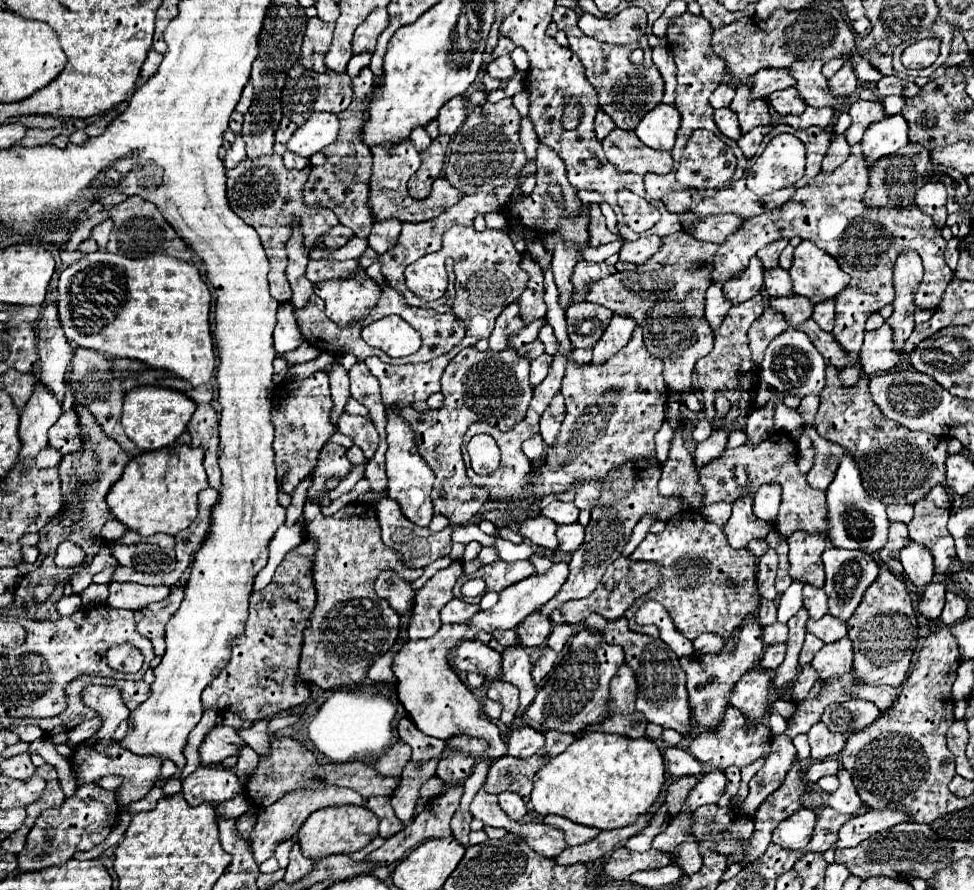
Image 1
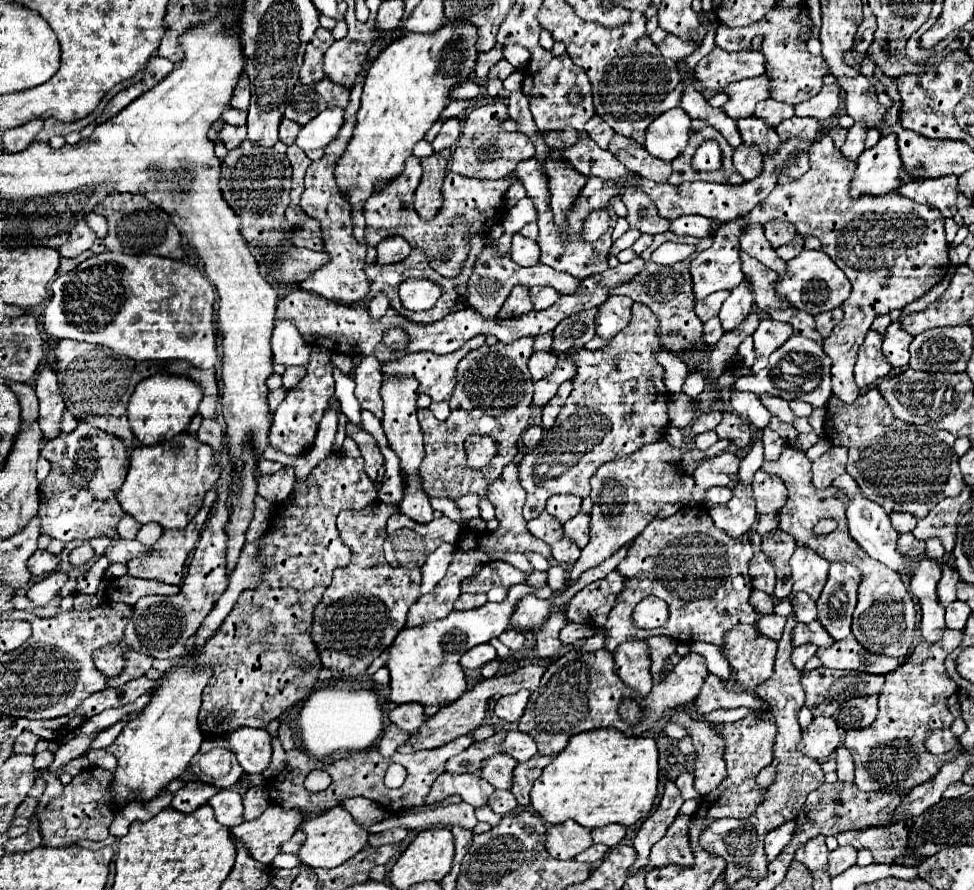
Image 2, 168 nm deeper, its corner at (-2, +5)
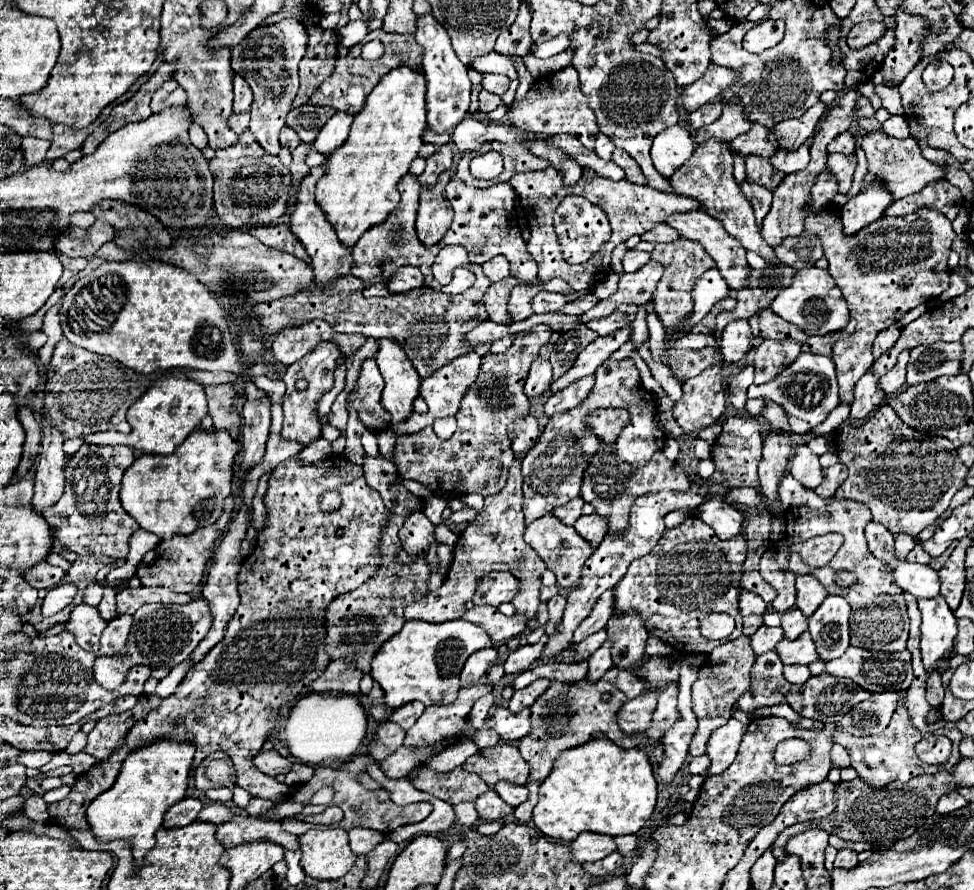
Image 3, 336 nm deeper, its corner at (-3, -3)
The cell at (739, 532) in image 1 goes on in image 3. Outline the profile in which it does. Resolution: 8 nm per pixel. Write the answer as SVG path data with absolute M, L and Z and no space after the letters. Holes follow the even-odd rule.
M710 498L706 500L698 510L696 510L696 516L714 528L716 536L720 540L730 540L734 536L738 536L742 532L742 526L744 526L744 512L738 510L736 506L730 506L730 504L724 504L722 500L716 500L716 498Z

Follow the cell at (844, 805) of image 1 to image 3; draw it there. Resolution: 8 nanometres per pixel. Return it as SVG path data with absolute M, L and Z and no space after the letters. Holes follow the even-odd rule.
M840 744L832 746L832 762L838 768L848 768L850 766L850 756L848 756L848 752Z

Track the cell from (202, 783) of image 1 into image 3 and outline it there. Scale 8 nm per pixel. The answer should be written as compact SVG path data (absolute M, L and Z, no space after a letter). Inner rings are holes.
M184 798L168 808L168 812L164 816L164 826L168 826L168 828L188 826L198 818L200 810L202 810L202 802L198 798Z

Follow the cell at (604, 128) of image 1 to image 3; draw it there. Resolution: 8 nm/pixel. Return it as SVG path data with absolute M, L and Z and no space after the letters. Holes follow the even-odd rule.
M596 134L596 148L594 148L594 152L596 152L600 158L610 160L614 148L616 148L616 146L614 146L614 142L612 142L608 136L604 136L604 134Z

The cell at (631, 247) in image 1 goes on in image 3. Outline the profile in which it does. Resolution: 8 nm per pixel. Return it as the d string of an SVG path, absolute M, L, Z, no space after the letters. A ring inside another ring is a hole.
M628 250L626 256L622 258L624 264L624 272L636 272L640 270L644 264L648 264L650 254L648 252L640 252L640 250Z

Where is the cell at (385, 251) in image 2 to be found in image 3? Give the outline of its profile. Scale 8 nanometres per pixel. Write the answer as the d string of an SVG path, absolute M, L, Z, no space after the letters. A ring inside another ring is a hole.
M400 266L396 268L396 272L390 276L386 284L390 292L408 292L424 284L424 276L416 266Z

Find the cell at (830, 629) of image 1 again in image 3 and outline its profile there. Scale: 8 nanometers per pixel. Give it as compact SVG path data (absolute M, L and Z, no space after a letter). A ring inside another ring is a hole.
M804 632L796 640L786 640L786 638L780 640L776 652L784 664L810 664L814 660L820 660L820 656L816 654L814 640L810 638L810 632Z

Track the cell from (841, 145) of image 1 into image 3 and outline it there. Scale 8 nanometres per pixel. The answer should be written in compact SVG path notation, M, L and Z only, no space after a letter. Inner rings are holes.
M842 132L828 144L828 152L842 152L842 154L854 154L856 138L852 132Z

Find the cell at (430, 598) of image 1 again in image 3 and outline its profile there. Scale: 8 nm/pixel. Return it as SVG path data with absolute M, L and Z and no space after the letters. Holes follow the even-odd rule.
M514 460L508 472L506 486L486 498L484 514L476 516L476 522L470 524L460 536L454 546L454 562L452 568L444 580L444 584L436 592L428 592L422 600L416 604L410 604L404 612L406 620L424 620L424 622L448 622L454 618L462 618L466 612L464 604L474 596L476 578L486 576L492 570L504 570L512 572L520 580L518 594L514 596L512 604L516 608L516 614L522 614L530 620L536 618L538 604L540 604L540 576L546 570L544 560L536 554L534 548L530 548L524 542L524 512L522 512L522 474L520 474L520 460Z

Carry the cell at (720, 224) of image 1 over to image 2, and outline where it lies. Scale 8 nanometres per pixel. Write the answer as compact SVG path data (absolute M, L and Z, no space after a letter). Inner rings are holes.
M681 216L677 220L671 220L671 232L677 236L697 236L705 238L711 230L711 218L705 216Z

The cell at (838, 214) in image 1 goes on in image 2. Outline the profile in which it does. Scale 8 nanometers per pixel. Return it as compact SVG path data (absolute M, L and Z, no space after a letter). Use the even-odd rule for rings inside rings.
M827 134L813 144L819 146L809 150L811 168L801 178L781 176L763 204L757 204L747 216L723 224L713 236L713 246L691 260L689 270L693 276L693 296L699 302L717 290L733 290L743 282L739 236L747 224L787 220L797 226L799 234L819 238L823 252L845 272L853 286L845 302L845 318L823 342L825 354L833 360L833 394L851 404L859 396L853 366L873 320L895 308L905 308L939 284L949 268L949 244L945 240L943 214L935 206L917 204L895 192L851 200L849 180L853 178L855 162L845 160Z

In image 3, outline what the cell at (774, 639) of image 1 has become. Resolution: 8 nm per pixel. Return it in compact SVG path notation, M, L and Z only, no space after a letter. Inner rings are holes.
M760 626L758 630L756 630L756 634L752 636L752 648L754 648L754 652L760 656L760 654L764 654L764 652L768 652L768 650L774 650L776 648L776 644L780 642L784 638L784 630L778 626L778 628L770 628L770 626Z

